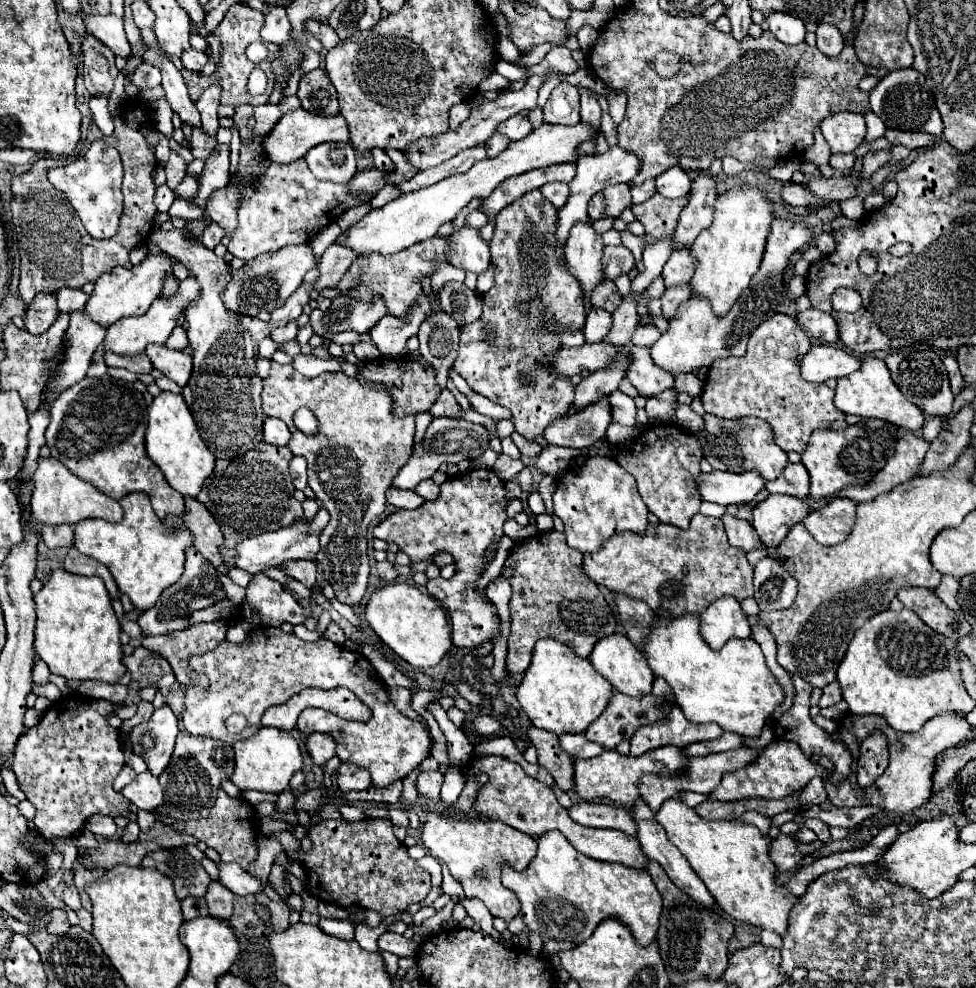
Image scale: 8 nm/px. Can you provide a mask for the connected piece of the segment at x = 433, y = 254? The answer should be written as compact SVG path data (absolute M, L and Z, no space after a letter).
M432 236L424 242L418 242L406 250L400 250L396 254L390 256L382 256L382 254L366 254L354 260L354 264L350 266L350 270L342 276L342 280L336 284L336 290L342 296L350 296L356 298L360 302L372 302L374 296L382 298L388 314L396 316L396 318L408 318L412 312L412 306L418 302L418 296L424 294L422 290L422 278L432 276L438 270L438 264L448 264L448 244L450 244L452 236Z

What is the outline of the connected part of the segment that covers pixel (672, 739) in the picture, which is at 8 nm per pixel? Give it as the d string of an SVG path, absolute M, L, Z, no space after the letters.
M674 706L668 714L668 718L658 720L654 724L646 724L638 728L630 740L630 756L640 756L648 750L672 744L684 748L692 742L704 742L704 740L716 740L724 734L724 730L718 724L694 724L684 718L684 712Z

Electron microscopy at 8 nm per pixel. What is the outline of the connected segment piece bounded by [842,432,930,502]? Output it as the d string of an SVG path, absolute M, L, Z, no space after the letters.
M906 432L898 440L896 452L886 462L886 468L882 468L882 472L878 472L878 476L874 476L874 480L870 480L870 484L864 484L862 488L846 488L846 492L842 492L842 498L850 498L856 502L874 500L878 494L892 490L906 480L912 480L922 470L922 460L928 448L928 440L924 440L916 432Z

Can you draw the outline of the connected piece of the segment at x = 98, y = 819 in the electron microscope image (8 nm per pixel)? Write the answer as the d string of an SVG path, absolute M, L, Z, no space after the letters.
M92 816L88 822L86 822L86 828L90 832L94 832L96 836L102 836L102 838L110 838L114 832L116 832L116 824L110 816Z

